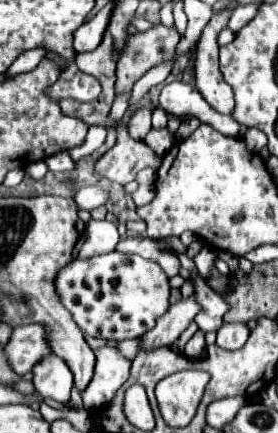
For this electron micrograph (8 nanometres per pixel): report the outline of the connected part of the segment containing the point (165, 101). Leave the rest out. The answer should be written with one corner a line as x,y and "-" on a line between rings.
174,80
170,84
166,84
160,92
160,108
164,108
168,114
172,116
182,116
182,114
192,114
196,116
201,123
206,123
216,128
218,132
232,136
232,138
242,138
246,134
246,126
240,124
236,118
232,116
222,116
216,112
202,98
202,94
180,80

